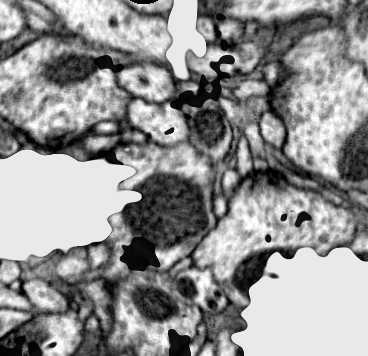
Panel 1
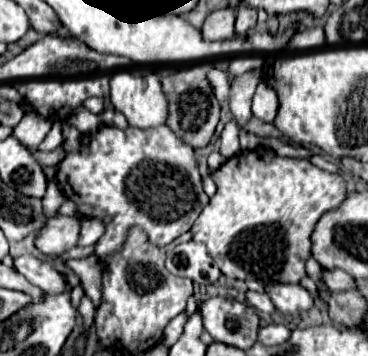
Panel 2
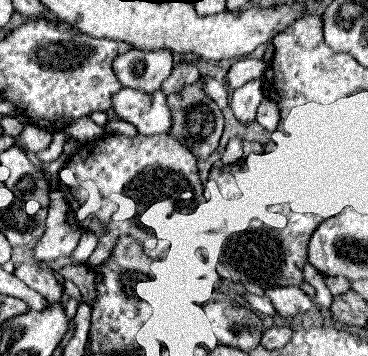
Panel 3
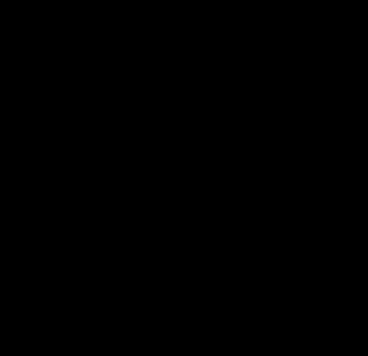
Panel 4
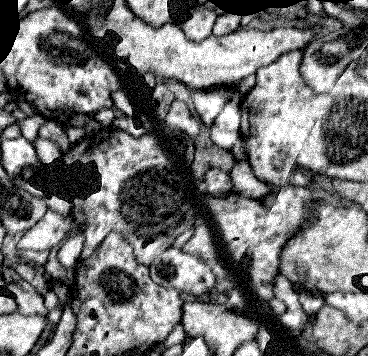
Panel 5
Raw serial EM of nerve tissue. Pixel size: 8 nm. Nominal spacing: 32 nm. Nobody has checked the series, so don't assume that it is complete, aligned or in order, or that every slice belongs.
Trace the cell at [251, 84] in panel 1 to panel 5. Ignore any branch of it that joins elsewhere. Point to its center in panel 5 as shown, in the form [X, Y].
[207, 103]

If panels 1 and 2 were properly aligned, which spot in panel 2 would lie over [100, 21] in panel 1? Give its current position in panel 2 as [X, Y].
[105, 23]

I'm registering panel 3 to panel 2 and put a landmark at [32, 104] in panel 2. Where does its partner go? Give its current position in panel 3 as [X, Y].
[31, 116]

